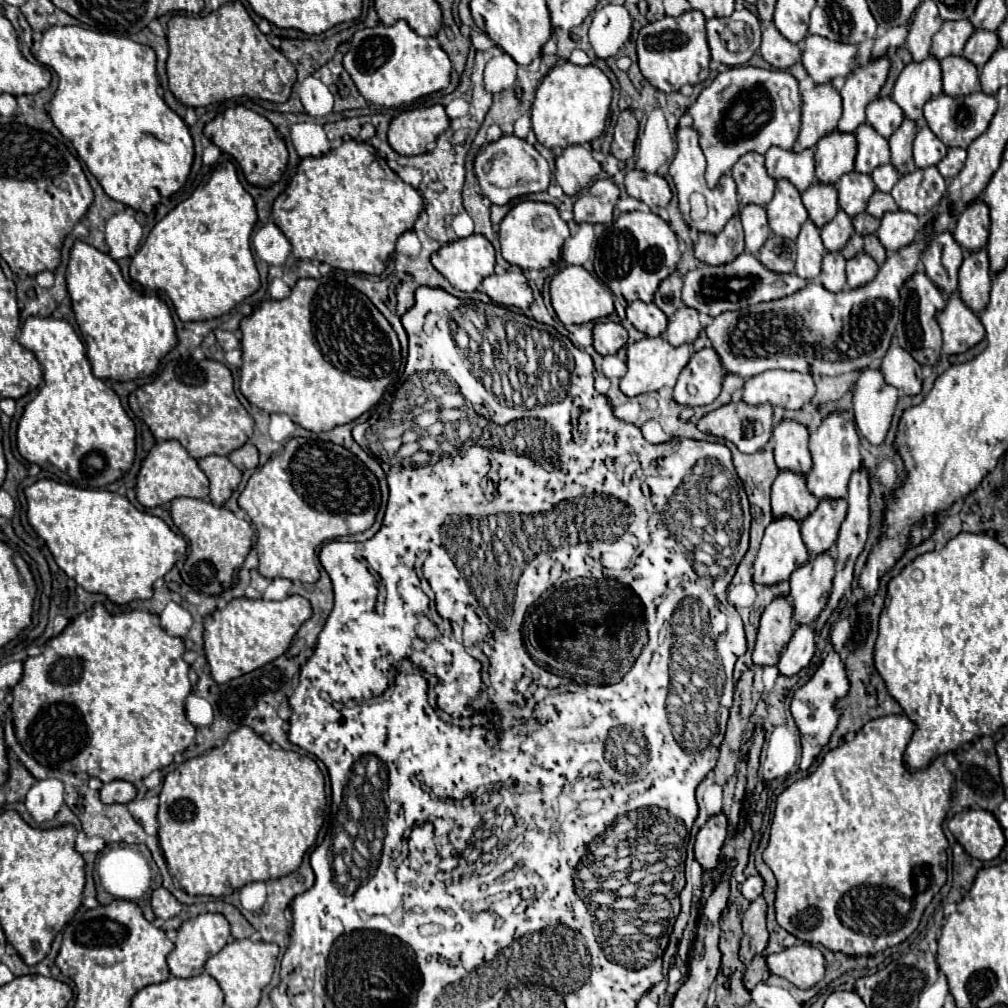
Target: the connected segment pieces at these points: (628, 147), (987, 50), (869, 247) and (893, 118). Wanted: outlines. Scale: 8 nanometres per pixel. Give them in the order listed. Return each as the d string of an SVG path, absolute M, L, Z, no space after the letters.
M623 111L615 125L615 141L611 143L613 157L625 161L633 155L637 131L639 131L639 123L637 123L635 115L631 111Z
M977 29L965 43L963 55L969 61L975 61L975 65L983 67L987 63L987 59L995 53L995 49L999 47L999 37L995 31L985 31L985 29Z
M867 235L865 237L865 253L869 253L877 261L877 265L883 265L883 261L885 261L885 247L877 239L877 235Z
M879 97L867 105L867 121L883 135L891 137L891 133L901 125L903 111L891 97Z

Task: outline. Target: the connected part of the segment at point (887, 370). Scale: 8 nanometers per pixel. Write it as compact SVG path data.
M889 347L889 351L883 357L881 371L885 375L885 381L903 391L905 395L917 395L921 391L921 365L903 347Z

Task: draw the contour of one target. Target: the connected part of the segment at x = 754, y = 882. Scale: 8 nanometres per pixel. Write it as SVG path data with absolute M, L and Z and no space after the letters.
M753 875L753 877L747 877L747 881L741 885L741 893L747 901L753 901L755 897L759 897L763 893L763 879L761 875Z

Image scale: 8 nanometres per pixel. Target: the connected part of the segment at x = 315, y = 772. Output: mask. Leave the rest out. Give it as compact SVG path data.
M239 727L237 731L233 731L225 743L221 747L211 749L205 755L187 759L185 763L181 763L175 771L165 775L163 781L163 789L159 793L159 813L157 813L157 821L159 821L159 843L163 847L163 855L169 867L171 877L175 877L181 885L181 889L189 895L213 895L213 897L223 897L223 895L231 895L233 891L241 889L247 883L253 881L269 881L269 879L281 879L293 871L299 869L305 851L315 843L317 833L323 825L323 809L325 809L325 779L321 769L317 767L317 763L307 757L307 755L299 755L295 751L285 751L281 747L275 747L267 741L263 741L259 735L255 735L255 731L251 727Z

